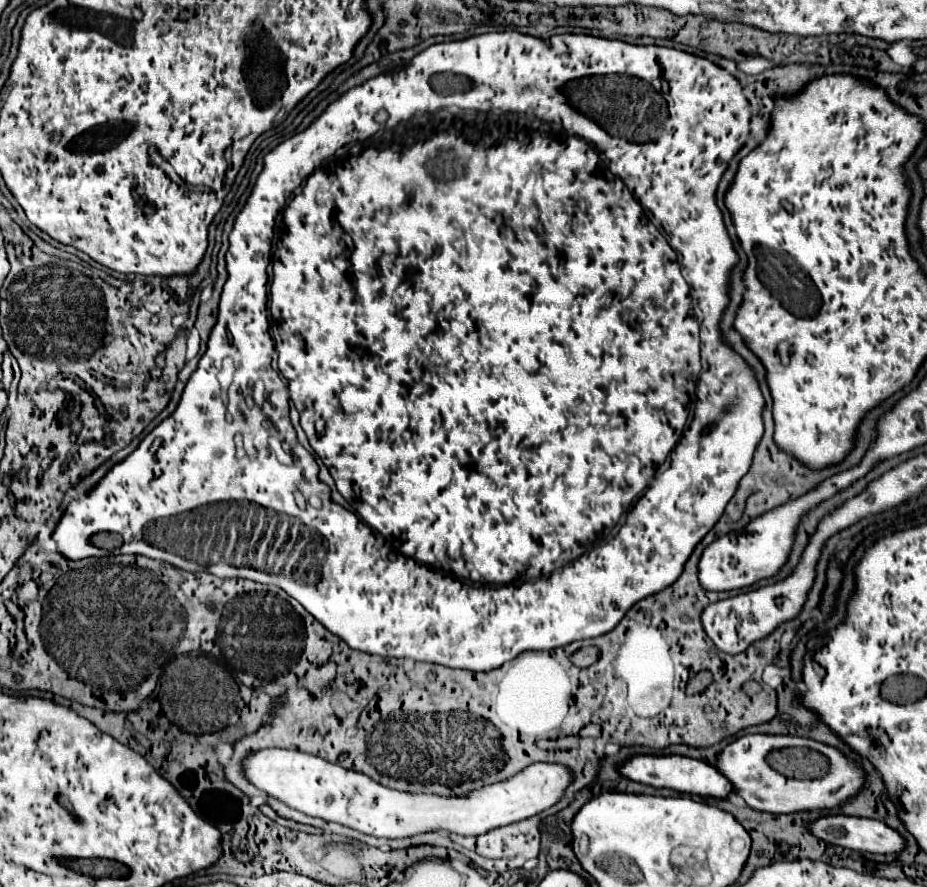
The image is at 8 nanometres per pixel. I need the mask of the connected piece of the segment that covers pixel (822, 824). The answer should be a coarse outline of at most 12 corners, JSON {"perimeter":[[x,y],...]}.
{"perimeter":[[828,815],[812,833],[854,851],[906,849],[896,829],[876,819]]}

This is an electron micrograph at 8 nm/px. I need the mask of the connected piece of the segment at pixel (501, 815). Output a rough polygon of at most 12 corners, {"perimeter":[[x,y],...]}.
{"perimeter":[[290,749],[244,757],[246,781],[372,837],[482,835],[574,783],[534,763],[466,797],[402,793]]}

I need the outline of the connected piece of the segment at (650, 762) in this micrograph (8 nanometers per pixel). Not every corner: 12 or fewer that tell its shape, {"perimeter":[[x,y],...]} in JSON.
{"perimeter":[[636,755],[622,775],[652,787],[728,799],[732,783],[690,757]]}

